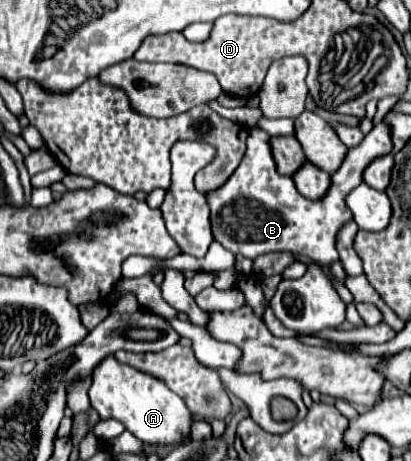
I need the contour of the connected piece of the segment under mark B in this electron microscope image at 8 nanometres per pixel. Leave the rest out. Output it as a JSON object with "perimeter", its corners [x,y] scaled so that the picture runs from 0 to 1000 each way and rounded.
{"perimeter":[[[927,258],[903,289],[888,293],[873,319],[849,323],[835,358],[805,384],[810,406],[800,406],[800,423],[781,436],[737,427],[718,410],[718,397],[708,397],[708,384],[689,384],[669,371],[669,345],[655,306],[659,293],[650,284],[635,284],[630,275],[611,280],[601,297],[601,328],[582,362],[538,406],[499,419],[513,449],[518,514],[562,549],[601,562],[620,562],[664,544],[708,544],[800,575],[810,562],[825,562],[820,505],[839,484],[859,479],[859,466],[839,445],[839,427],[878,397],[883,371],[903,349],[956,328],[951,271]]]}

